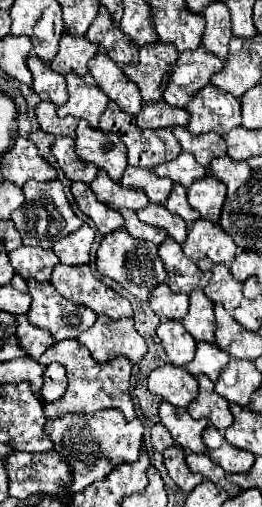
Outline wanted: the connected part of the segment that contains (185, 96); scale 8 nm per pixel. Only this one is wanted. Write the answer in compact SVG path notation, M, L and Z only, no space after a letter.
M203 47L197 51L181 53L171 71L167 89L163 91L163 101L171 107L183 109L197 95L197 91L201 91L221 69L221 59L209 55Z

